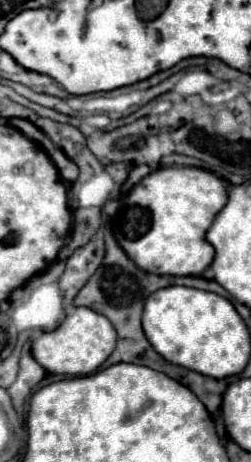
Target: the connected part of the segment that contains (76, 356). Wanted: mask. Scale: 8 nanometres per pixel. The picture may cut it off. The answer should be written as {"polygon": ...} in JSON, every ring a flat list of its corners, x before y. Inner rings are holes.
{"polygon":[[76,307,66,315,66,319,58,329,42,333,32,341,32,355,50,373,92,375,110,357,114,347,116,347,116,329,112,327,112,323,104,315,88,307]]}

